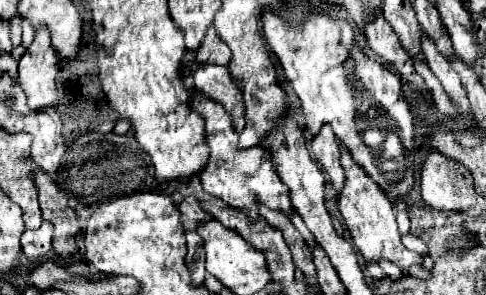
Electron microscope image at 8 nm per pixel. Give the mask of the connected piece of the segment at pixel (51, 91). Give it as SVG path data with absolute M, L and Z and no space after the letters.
M46 26L36 30L34 42L18 60L18 80L28 96L28 106L32 110L42 110L58 104L56 96L56 74L58 56L50 44L50 34Z

